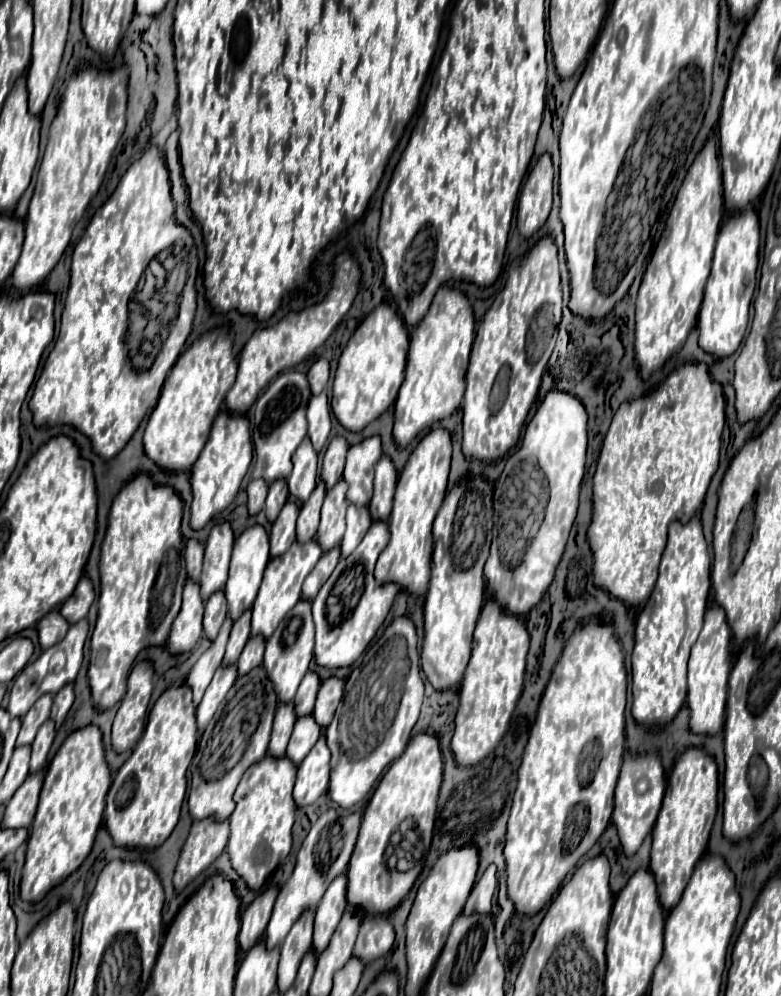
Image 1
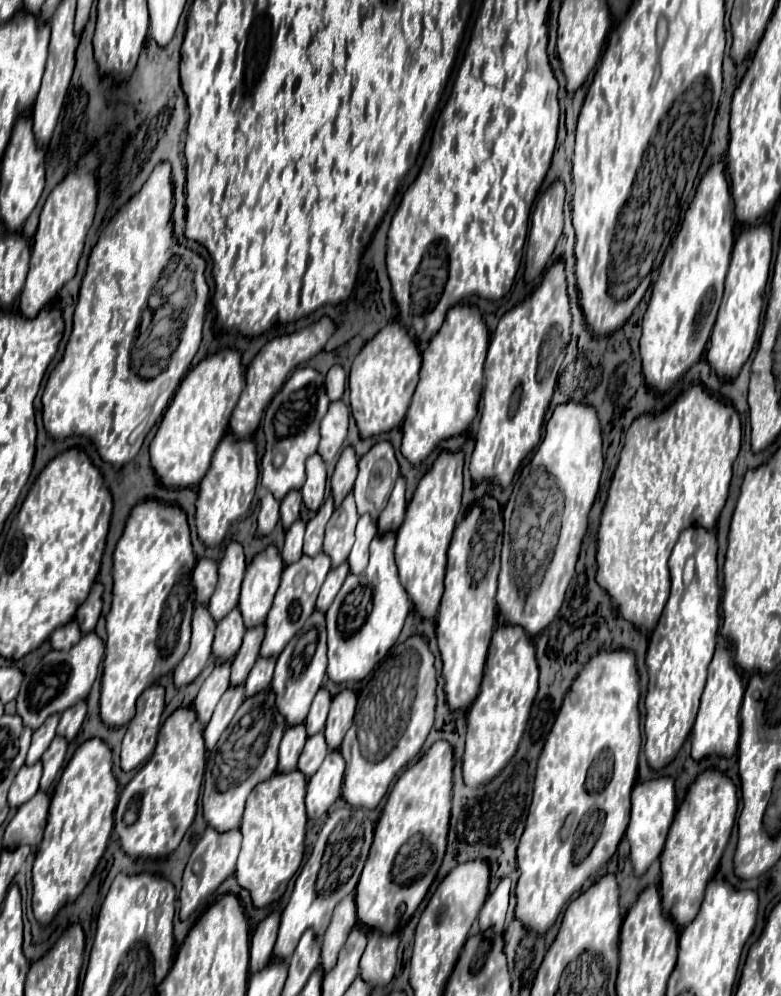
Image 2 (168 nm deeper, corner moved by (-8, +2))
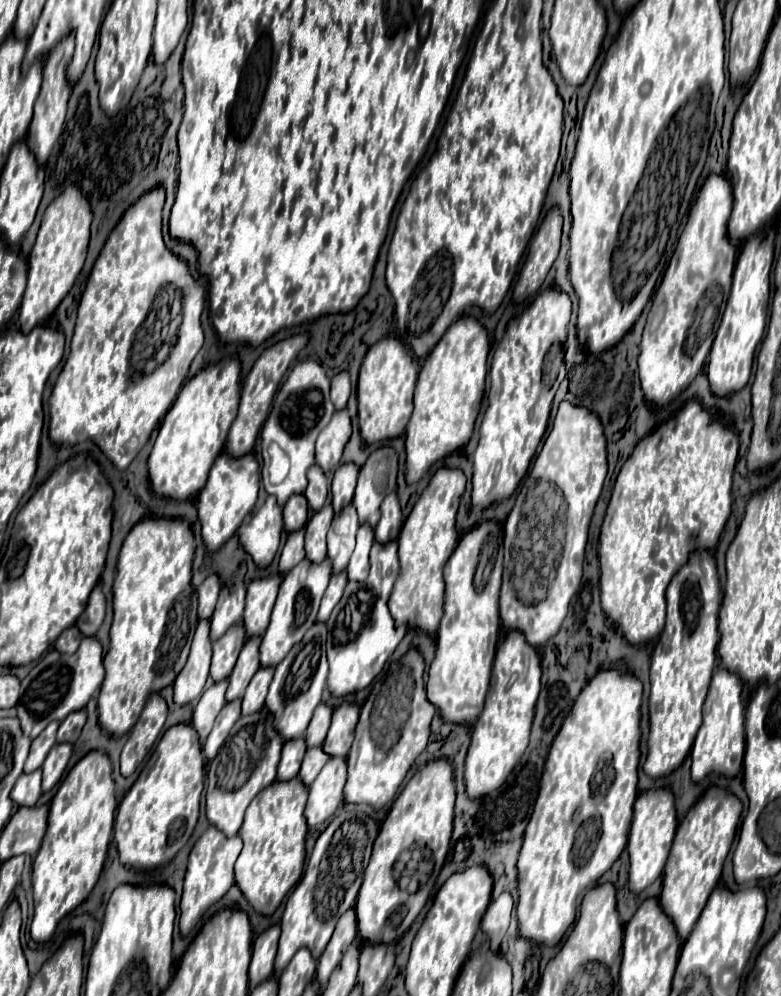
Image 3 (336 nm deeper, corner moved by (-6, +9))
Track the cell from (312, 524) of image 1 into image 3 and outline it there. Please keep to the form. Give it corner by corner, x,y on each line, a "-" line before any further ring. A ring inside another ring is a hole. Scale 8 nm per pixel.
327,502
319,512
313,514
313,518
305,526
305,552
311,562
321,562
327,556
327,546
325,546
325,534
329,530
333,518
333,508

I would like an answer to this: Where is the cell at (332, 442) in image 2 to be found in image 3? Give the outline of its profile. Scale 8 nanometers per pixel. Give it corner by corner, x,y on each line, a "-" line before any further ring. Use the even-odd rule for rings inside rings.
343,408
333,414
331,422
317,438
317,446
315,446
317,448
317,464
321,466
321,470
325,474
331,474
339,466
343,446
347,444
349,436
351,436
351,418
349,418
347,410

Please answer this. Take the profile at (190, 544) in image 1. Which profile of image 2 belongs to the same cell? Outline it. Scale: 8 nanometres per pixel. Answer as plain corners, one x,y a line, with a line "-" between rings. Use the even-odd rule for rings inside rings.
213,559
197,561
197,567
193,571
193,585
195,585
197,603
207,607
209,599
215,591
215,585
217,585
217,563

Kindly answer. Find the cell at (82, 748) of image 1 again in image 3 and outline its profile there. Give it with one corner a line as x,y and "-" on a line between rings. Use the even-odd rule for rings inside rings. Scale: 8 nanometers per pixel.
103,750
87,752
69,770
51,800
47,834
33,862
35,916
31,922
31,938
35,942
45,942
53,936
57,922
89,896
101,874
117,808
109,768
111,760

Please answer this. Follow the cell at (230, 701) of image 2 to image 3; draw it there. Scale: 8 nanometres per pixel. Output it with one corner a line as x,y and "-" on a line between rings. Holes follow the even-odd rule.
231,700
221,708
211,734
207,736
207,740
203,744
203,754
207,760
213,760
213,756
217,754
221,744
227,740
233,724
237,722
239,716
241,716
241,700

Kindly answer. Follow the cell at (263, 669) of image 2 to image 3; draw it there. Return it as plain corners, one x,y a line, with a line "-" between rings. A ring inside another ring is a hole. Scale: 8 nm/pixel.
267,666
267,668
259,668
255,672
255,676
251,678
251,682
245,690
245,696
243,696
243,714
251,714
265,704
265,696
267,696
271,678
273,678
273,670
275,668

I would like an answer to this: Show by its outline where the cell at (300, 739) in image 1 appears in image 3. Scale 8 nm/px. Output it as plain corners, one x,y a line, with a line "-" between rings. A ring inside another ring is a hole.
321,746
307,748
303,764
301,764
301,770
299,770
299,778
303,780
305,786
309,786
315,780
317,772
325,766
325,760
329,760
329,754
325,754

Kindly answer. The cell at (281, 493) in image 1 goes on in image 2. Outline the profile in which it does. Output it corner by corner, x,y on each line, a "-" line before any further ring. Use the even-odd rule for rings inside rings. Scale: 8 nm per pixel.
299,491
287,493
287,497
281,501
281,523
285,529
299,519
299,511
301,511
301,493

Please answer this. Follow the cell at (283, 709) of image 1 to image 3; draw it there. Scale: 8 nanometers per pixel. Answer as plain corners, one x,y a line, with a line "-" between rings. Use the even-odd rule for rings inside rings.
303,738
285,740
283,750
281,750
281,762
279,762
279,770
277,770
277,780
291,780
293,776
297,776
305,750
307,750
307,744
305,744

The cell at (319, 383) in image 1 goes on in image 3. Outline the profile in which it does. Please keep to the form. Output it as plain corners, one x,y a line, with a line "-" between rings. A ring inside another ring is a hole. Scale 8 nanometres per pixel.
343,370
331,378
331,400
337,410
347,406
347,398
351,394
351,382
349,382
349,372

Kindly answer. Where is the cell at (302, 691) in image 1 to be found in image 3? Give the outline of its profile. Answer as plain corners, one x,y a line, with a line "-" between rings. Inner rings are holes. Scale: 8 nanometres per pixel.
321,702
315,712
313,712
313,718
307,726
307,732
305,732
305,740
307,740
307,746
321,746
325,736
327,736
327,730
329,730
329,724
331,724
331,708

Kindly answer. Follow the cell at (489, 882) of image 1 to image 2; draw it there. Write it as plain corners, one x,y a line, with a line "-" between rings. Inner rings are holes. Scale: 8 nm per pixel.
501,879
499,887
487,897
481,913
479,913
479,925
481,931
493,929
495,933
503,933
503,923
509,907
509,891
511,891
511,879

